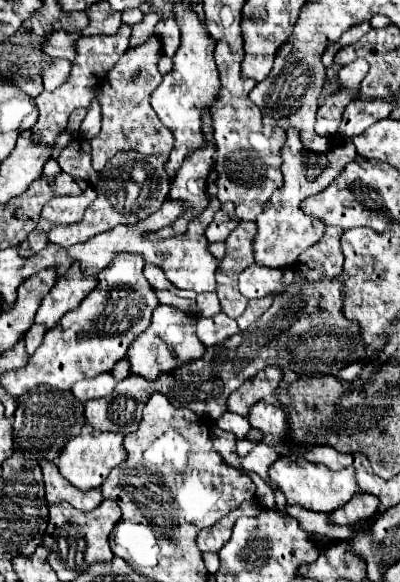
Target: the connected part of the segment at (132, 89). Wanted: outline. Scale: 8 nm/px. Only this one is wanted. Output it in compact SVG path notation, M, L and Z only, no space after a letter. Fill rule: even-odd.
M150 37L144 45L128 49L124 57L120 57L120 61L108 71L108 77L100 87L101 131L90 141L92 165L96 171L102 171L104 165L118 151L138 151L142 155L156 155L156 153L168 155L172 151L174 135L162 125L162 121L156 117L150 105L150 95L162 81L162 75L156 69L160 57L162 57L162 43L158 41L158 37Z

